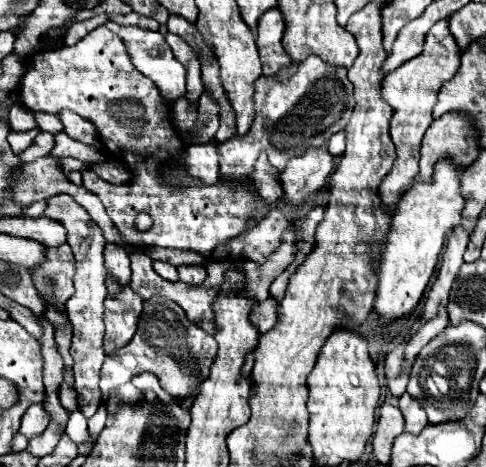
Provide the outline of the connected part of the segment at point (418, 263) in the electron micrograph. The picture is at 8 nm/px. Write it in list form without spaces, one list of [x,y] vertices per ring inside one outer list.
[[[441,158],[433,164],[433,178],[429,182],[417,180],[409,190],[403,192],[393,212],[391,230],[383,242],[381,264],[377,268],[379,284],[373,308],[383,322],[391,322],[415,310],[429,278],[435,272],[437,258],[447,234],[461,224],[461,212],[465,208],[465,198],[461,194],[463,170],[465,168],[459,166],[453,158]]]

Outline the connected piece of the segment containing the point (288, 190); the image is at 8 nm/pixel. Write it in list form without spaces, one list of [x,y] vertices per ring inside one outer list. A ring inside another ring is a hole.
[[[311,148],[299,158],[289,160],[281,174],[281,186],[287,206],[301,206],[307,196],[325,188],[329,174],[333,172],[333,158],[327,148]]]

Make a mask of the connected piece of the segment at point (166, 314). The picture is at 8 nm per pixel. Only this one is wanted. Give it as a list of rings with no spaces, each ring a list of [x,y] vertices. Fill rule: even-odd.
[[[151,296],[143,302],[143,312],[139,318],[139,328],[133,336],[133,340],[117,350],[113,356],[105,358],[105,364],[101,368],[101,406],[95,416],[89,418],[89,432],[93,436],[99,436],[101,428],[105,428],[107,412],[105,402],[109,398],[109,392],[113,388],[119,388],[121,384],[129,382],[131,376],[141,372],[153,372],[159,380],[165,392],[169,392],[173,398],[187,398],[191,392],[191,386],[205,380],[209,376],[209,366],[213,362],[213,356],[217,352],[217,342],[213,336],[209,336],[205,330],[191,324],[183,312],[183,308],[163,296]]]

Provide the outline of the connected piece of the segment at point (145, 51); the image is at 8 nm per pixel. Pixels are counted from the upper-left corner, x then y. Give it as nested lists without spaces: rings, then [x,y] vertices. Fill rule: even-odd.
[[[111,20],[105,24],[107,28],[111,28],[113,32],[117,32],[121,36],[121,40],[125,40],[125,46],[129,48],[129,56],[133,58],[133,64],[137,68],[141,68],[141,72],[151,78],[159,88],[161,92],[165,92],[165,96],[169,96],[173,102],[185,94],[185,66],[175,60],[175,54],[171,50],[171,46],[165,42],[163,34],[161,32],[153,32],[153,30],[147,30],[147,28],[141,28],[141,26],[121,26]]]

